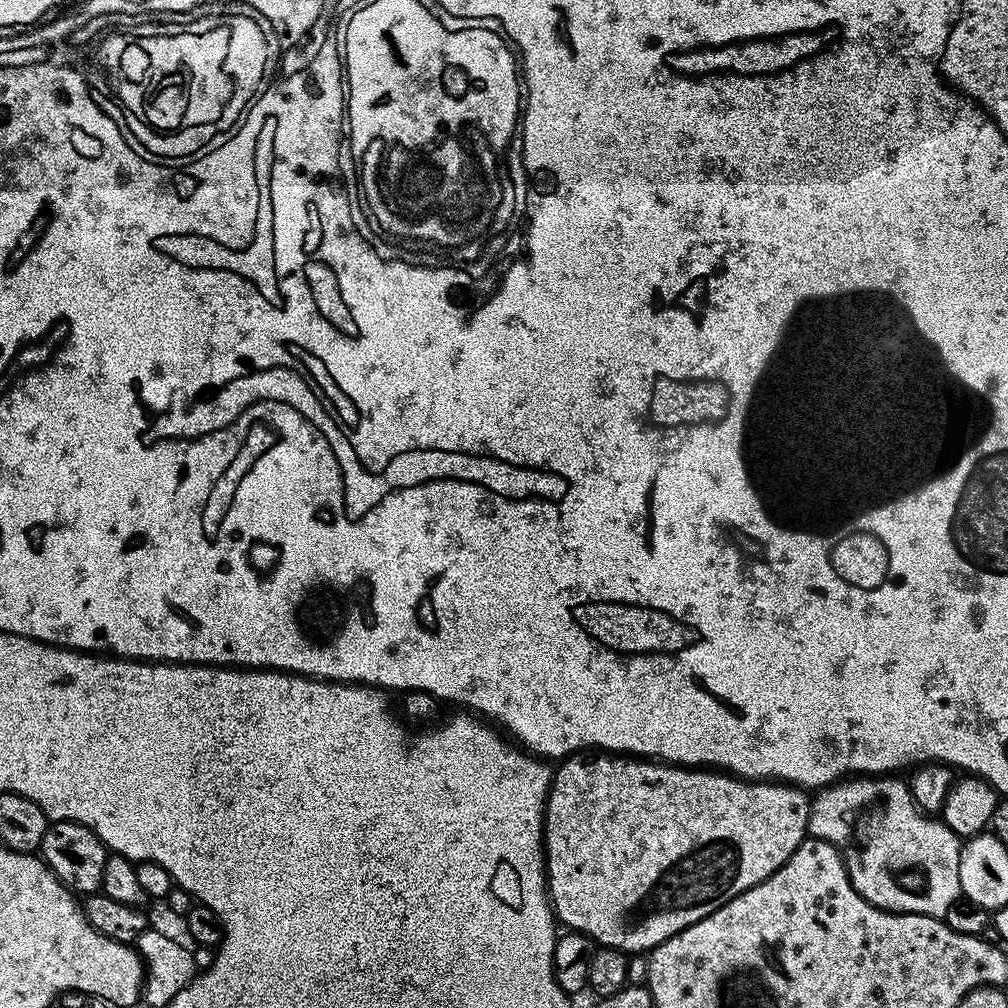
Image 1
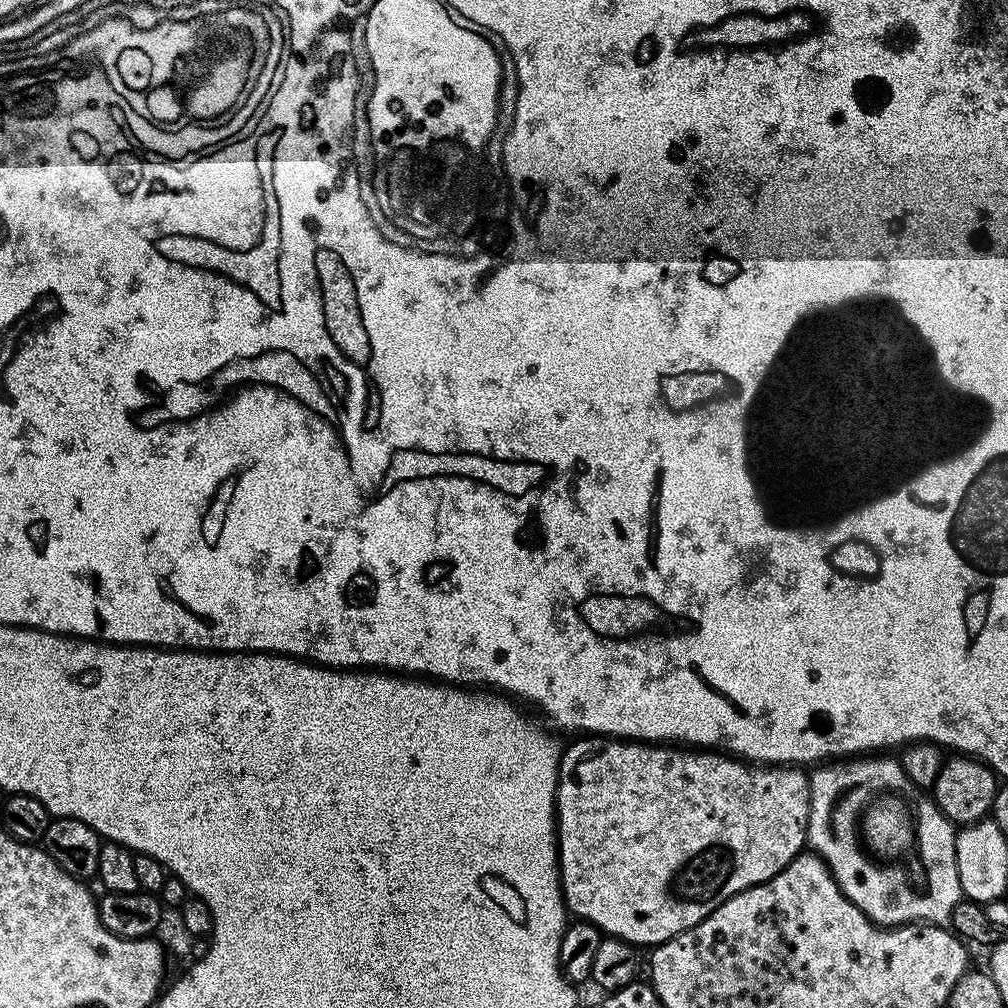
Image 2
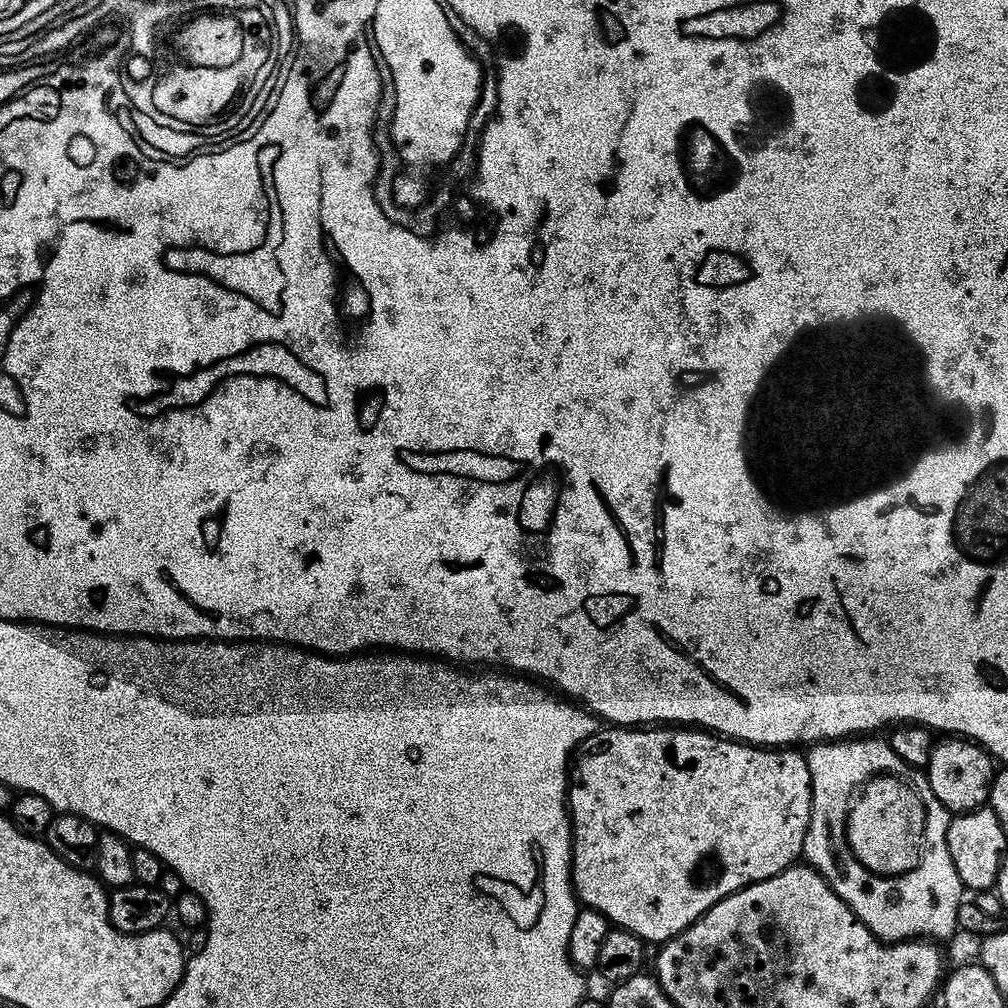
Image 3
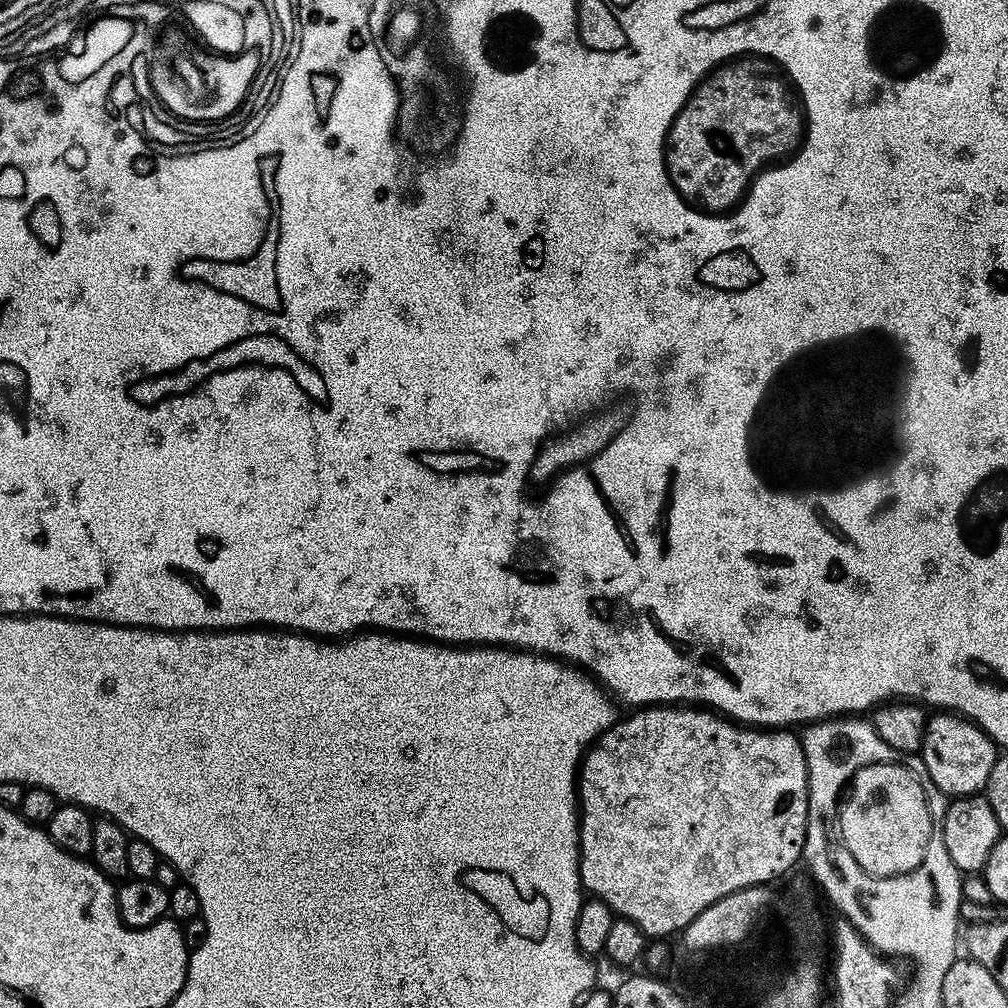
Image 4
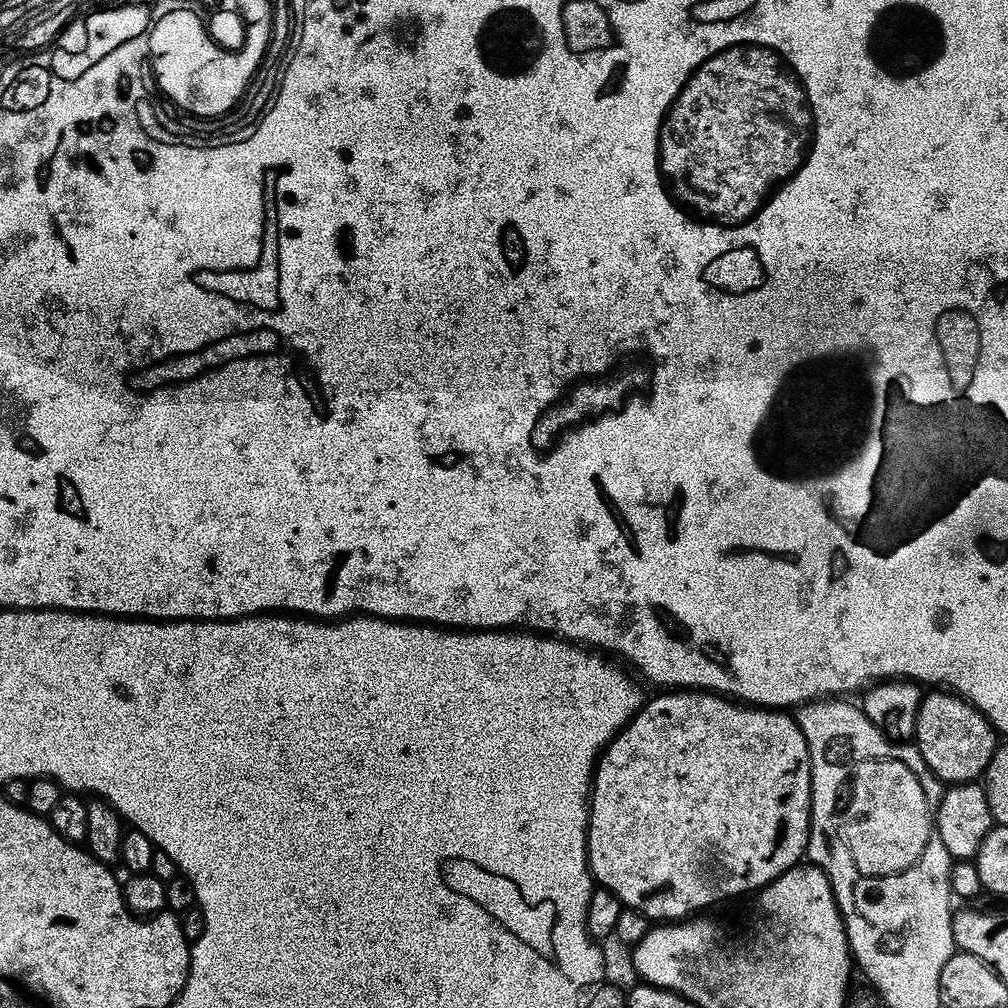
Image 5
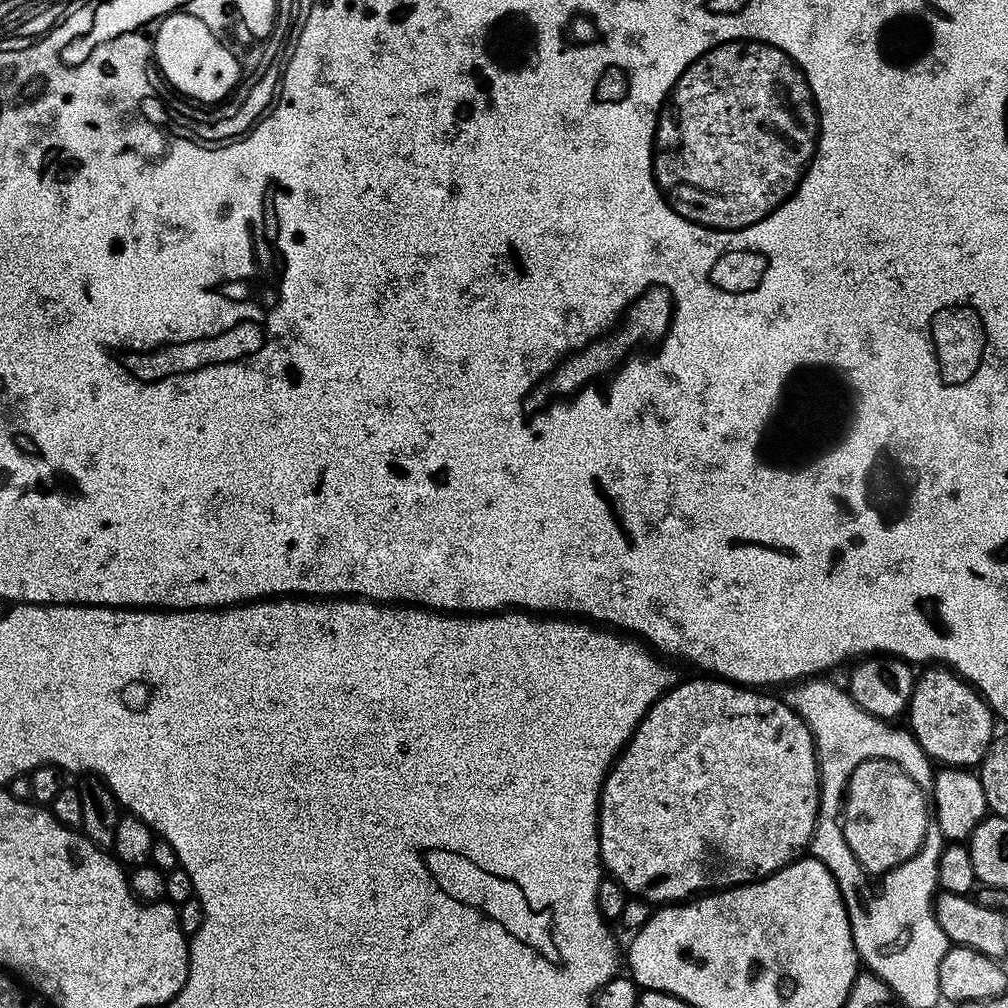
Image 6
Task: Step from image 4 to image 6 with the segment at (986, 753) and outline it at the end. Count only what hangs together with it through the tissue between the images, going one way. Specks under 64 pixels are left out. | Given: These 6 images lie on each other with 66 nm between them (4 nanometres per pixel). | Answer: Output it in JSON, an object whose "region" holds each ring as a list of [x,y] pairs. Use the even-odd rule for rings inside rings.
{"region":[[[928,666],[919,673],[906,720],[912,723],[910,731],[924,748],[924,753],[931,756],[933,761],[948,766],[967,765],[968,759],[973,762],[983,760],[994,739],[992,707],[974,694],[972,685],[948,666]]]}

